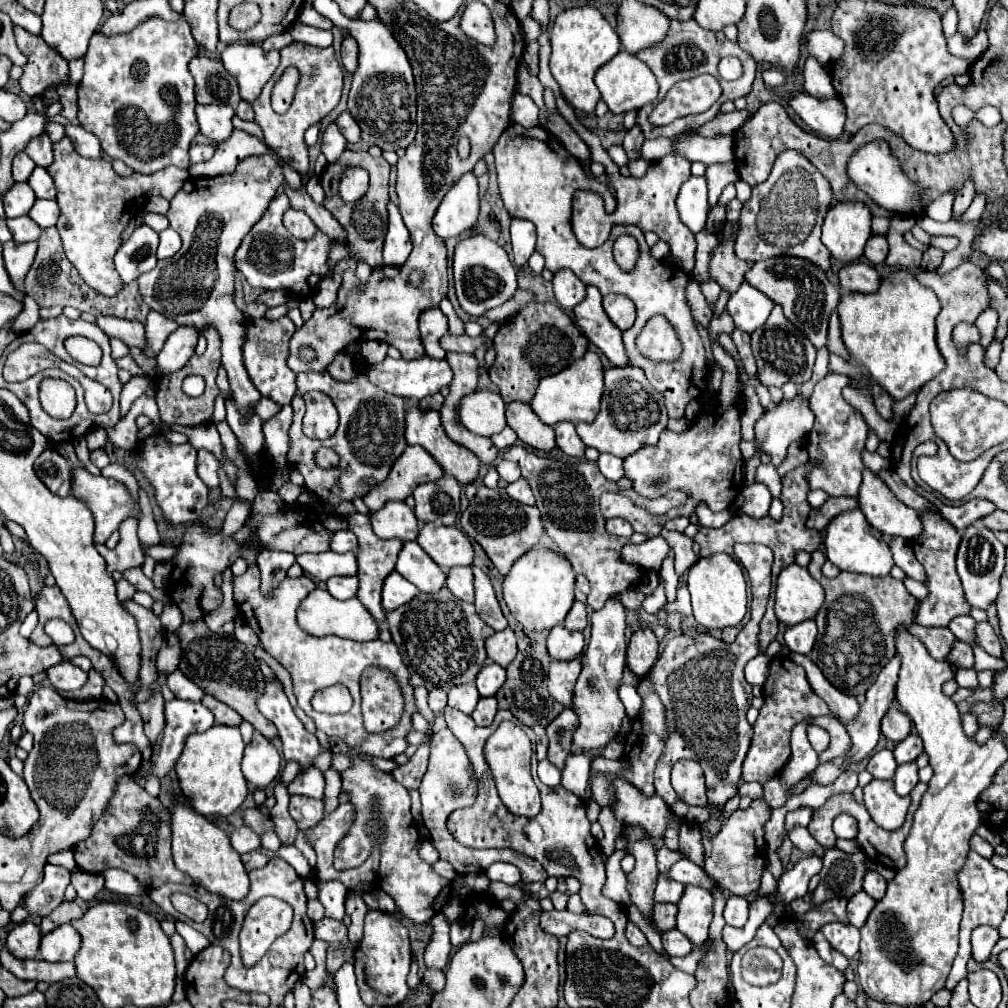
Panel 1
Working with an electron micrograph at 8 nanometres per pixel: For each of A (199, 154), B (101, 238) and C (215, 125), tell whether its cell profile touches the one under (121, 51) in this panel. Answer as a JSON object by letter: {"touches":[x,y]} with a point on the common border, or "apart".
{"A":{"touches":[189,154]},"B":{"touches":[161,169]},"C":{"touches":[196,118]}}

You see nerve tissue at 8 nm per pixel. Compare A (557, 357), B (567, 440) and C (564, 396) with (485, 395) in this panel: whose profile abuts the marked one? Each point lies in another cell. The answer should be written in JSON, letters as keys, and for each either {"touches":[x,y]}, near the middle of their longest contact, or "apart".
{"A":{"touches":[501,397]},"B":"apart","C":"apart"}

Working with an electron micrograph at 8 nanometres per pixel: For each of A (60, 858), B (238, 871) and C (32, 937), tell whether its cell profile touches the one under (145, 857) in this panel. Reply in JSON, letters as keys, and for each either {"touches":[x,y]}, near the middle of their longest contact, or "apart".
{"A":{"touches":[74,859]},"B":{"touches":[171,852]},"C":"apart"}

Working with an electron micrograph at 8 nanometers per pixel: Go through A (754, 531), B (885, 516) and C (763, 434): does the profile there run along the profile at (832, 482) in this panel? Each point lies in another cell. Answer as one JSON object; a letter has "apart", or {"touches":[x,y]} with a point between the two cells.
{"A":{"touches":[806,479]},"B":{"touches":[861,482]},"C":{"touches":[813,420]}}

